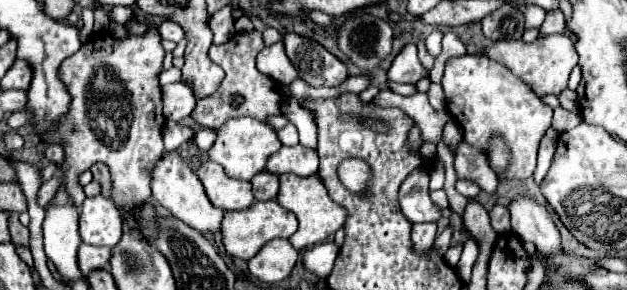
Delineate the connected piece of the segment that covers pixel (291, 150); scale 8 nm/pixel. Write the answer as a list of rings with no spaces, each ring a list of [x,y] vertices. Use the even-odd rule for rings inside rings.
[[[303,145],[281,147],[267,161],[267,171],[275,173],[275,175],[295,173],[299,177],[309,177],[309,175],[317,173],[317,167],[319,167],[317,153],[307,149],[307,147],[303,147]]]

